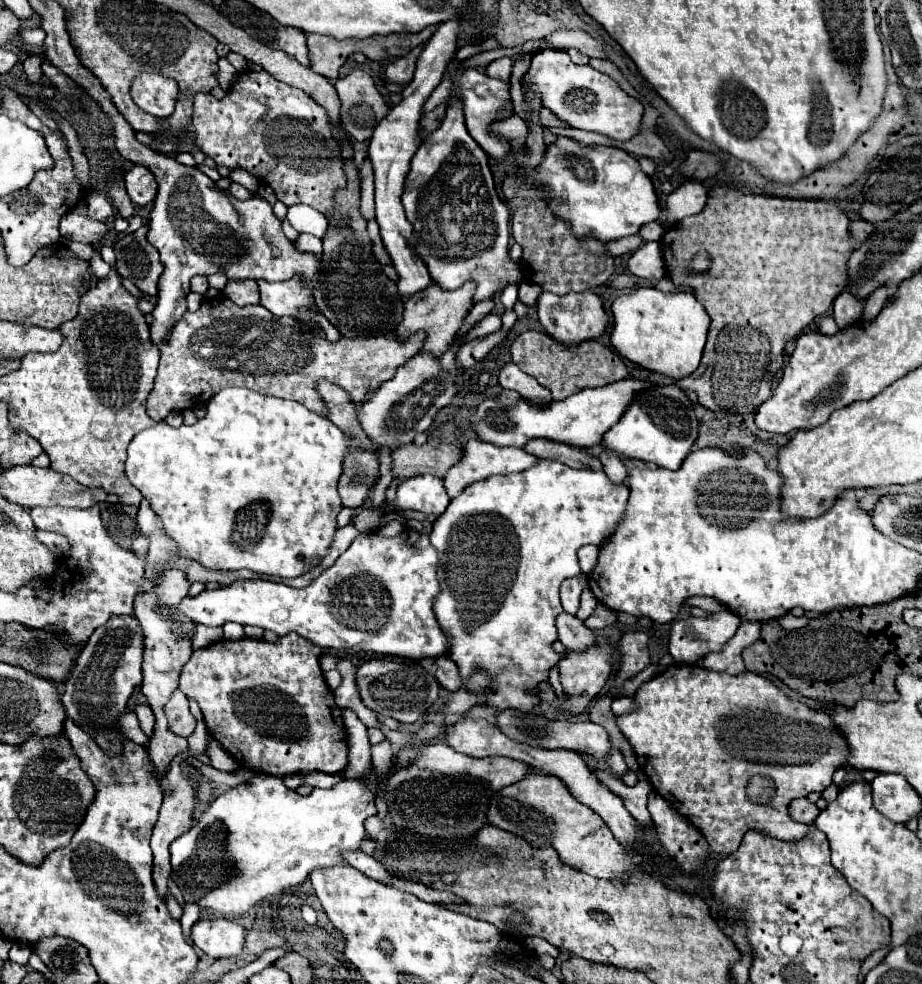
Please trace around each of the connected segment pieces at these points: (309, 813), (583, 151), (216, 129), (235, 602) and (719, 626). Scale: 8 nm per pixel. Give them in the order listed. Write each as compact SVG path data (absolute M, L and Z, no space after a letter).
M373 766L363 778L343 778L329 790L315 788L309 796L299 796L289 790L281 778L253 776L249 782L219 794L207 806L199 822L171 844L173 880L183 892L187 904L213 908L223 914L243 914L259 900L277 896L285 888L301 884L313 868L335 866L343 862L345 852L359 850L359 842L365 838L363 822L377 814L375 788L379 786L381 776Z
M557 138L555 144L547 146L545 158L541 166L535 168L535 174L531 176L531 180L537 182L545 194L549 194L551 210L555 210L555 214L571 222L571 230L573 234L577 234L577 238L585 238L593 234L597 240L607 244L611 240L637 234L643 224L655 222L661 214L661 206L659 206L657 194L649 176L641 172L639 162L631 154L619 148L585 146L571 138Z
M247 70L241 74L221 100L213 98L211 94L195 94L193 124L197 130L197 146L205 152L205 156L211 156L217 166L225 166L229 170L243 168L251 172L269 184L285 206L307 204L321 214L327 214L333 206L333 192L345 186L341 148L333 136L333 126L327 118L327 112L317 106L317 102L311 100L303 90L275 80L265 70Z
M405 528L395 538L383 538L377 532L359 534L353 540L353 544L337 558L337 562L307 588L297 590L281 582L263 578L237 580L231 586L203 590L197 596L183 598L179 610L197 624L205 626L223 626L225 622L251 624L263 630L271 630L277 636L297 632L325 650L339 650L347 654L395 654L409 660L421 660L441 656L449 648L449 638L439 628L439 622L433 612L433 598L437 594L439 594L437 550L431 546L427 534Z
M729 610L711 618L687 618L673 624L669 652L679 664L695 664L715 650L723 650L727 634L735 634L741 618Z

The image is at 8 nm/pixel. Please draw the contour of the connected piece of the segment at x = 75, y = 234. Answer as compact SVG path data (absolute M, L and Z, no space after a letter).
M69 212L63 216L63 222L61 222L61 236L83 242L83 244L99 242L105 232L107 232L105 222L91 220L87 214L79 216L75 212Z

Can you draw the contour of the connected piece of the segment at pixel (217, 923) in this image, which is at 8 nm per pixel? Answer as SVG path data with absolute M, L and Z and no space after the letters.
M227 918L195 922L191 936L195 946L215 960L241 954L245 944L245 930Z

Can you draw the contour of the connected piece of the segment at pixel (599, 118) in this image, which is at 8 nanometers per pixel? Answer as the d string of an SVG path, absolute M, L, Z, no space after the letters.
M563 50L535 52L531 70L523 76L523 84L531 94L539 94L543 106L571 128L599 132L617 142L627 142L641 132L643 104L625 94L607 74L601 74L591 66L573 64L569 54Z

